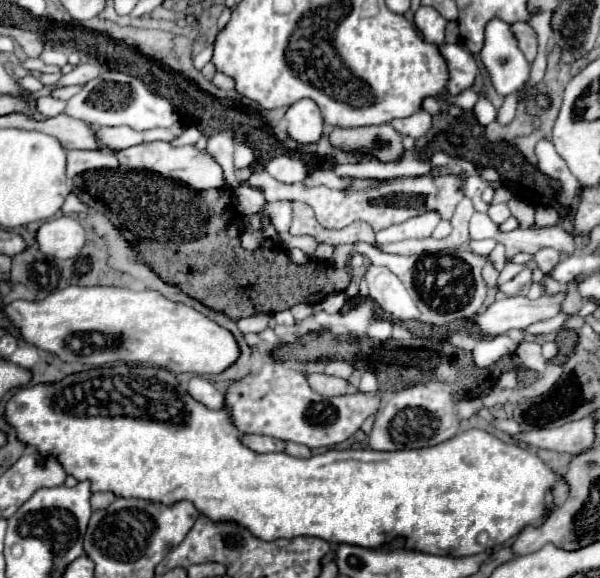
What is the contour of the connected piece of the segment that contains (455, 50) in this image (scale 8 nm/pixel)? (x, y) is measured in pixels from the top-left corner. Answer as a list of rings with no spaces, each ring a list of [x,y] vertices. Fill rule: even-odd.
[[[450,43],[440,45],[440,51],[448,61],[448,71],[450,71],[448,93],[458,95],[470,89],[478,77],[478,63],[474,55],[466,51],[462,45],[450,45]]]

